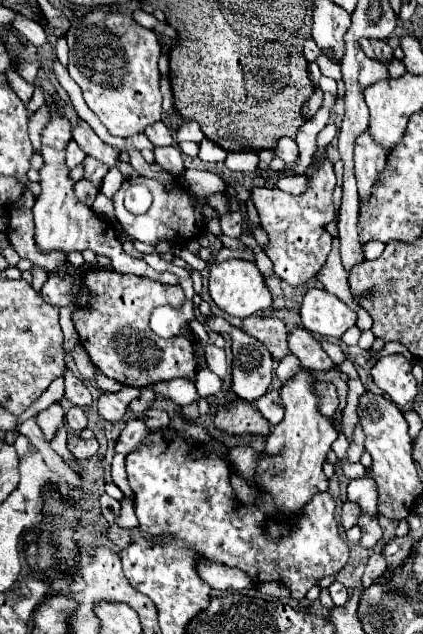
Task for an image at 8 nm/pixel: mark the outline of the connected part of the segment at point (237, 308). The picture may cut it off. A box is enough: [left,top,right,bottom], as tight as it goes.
[208,258,272,318]

